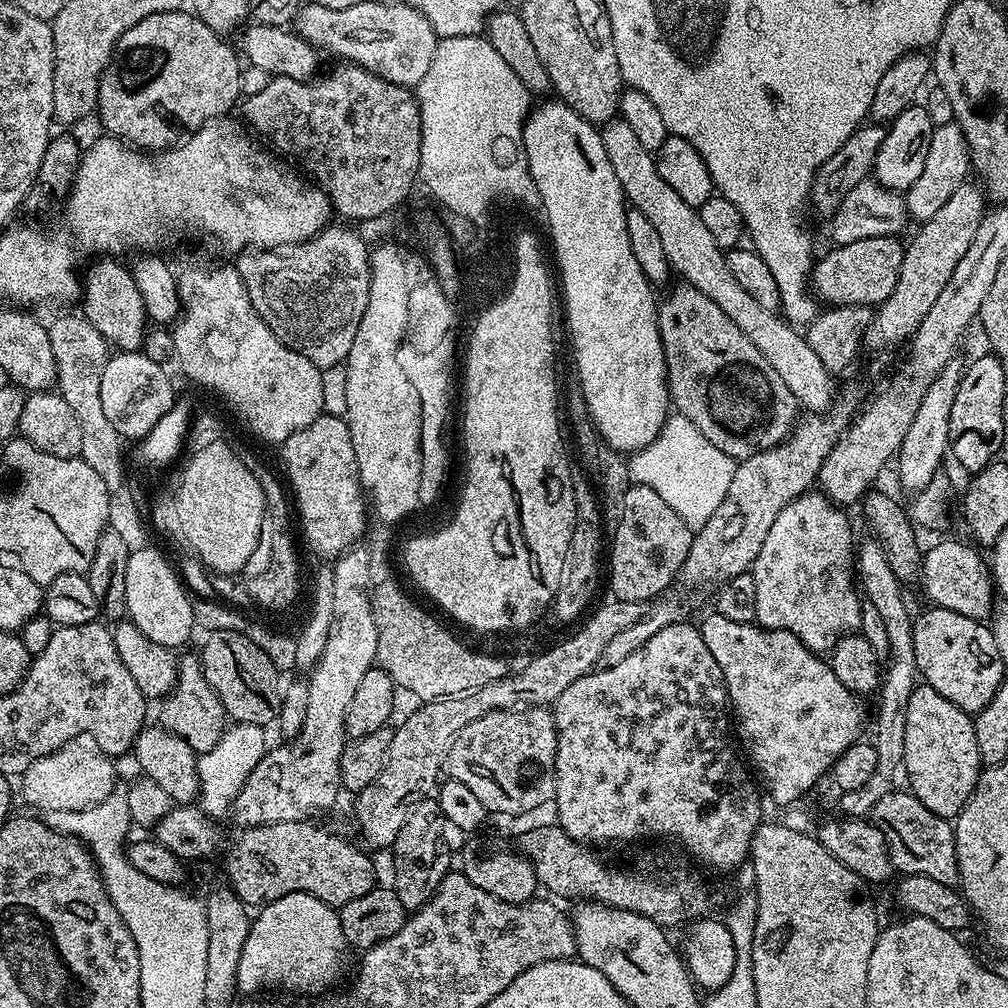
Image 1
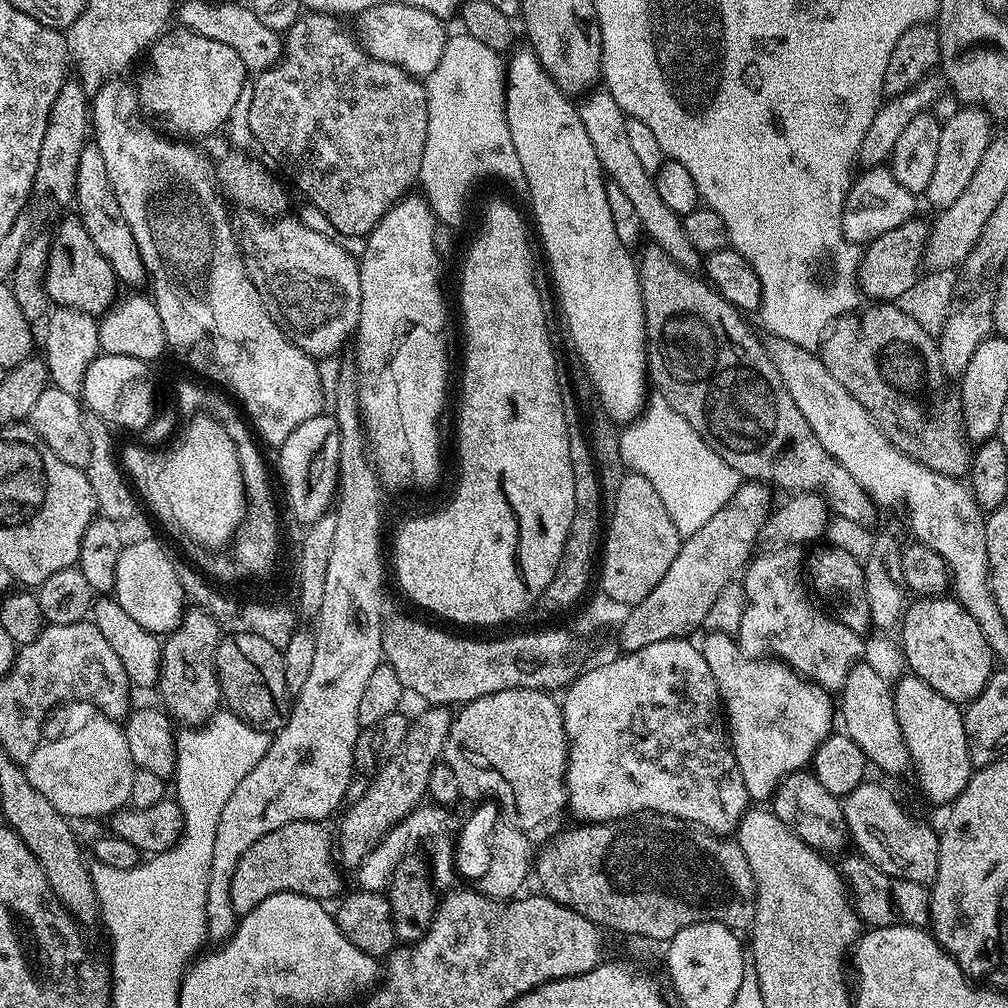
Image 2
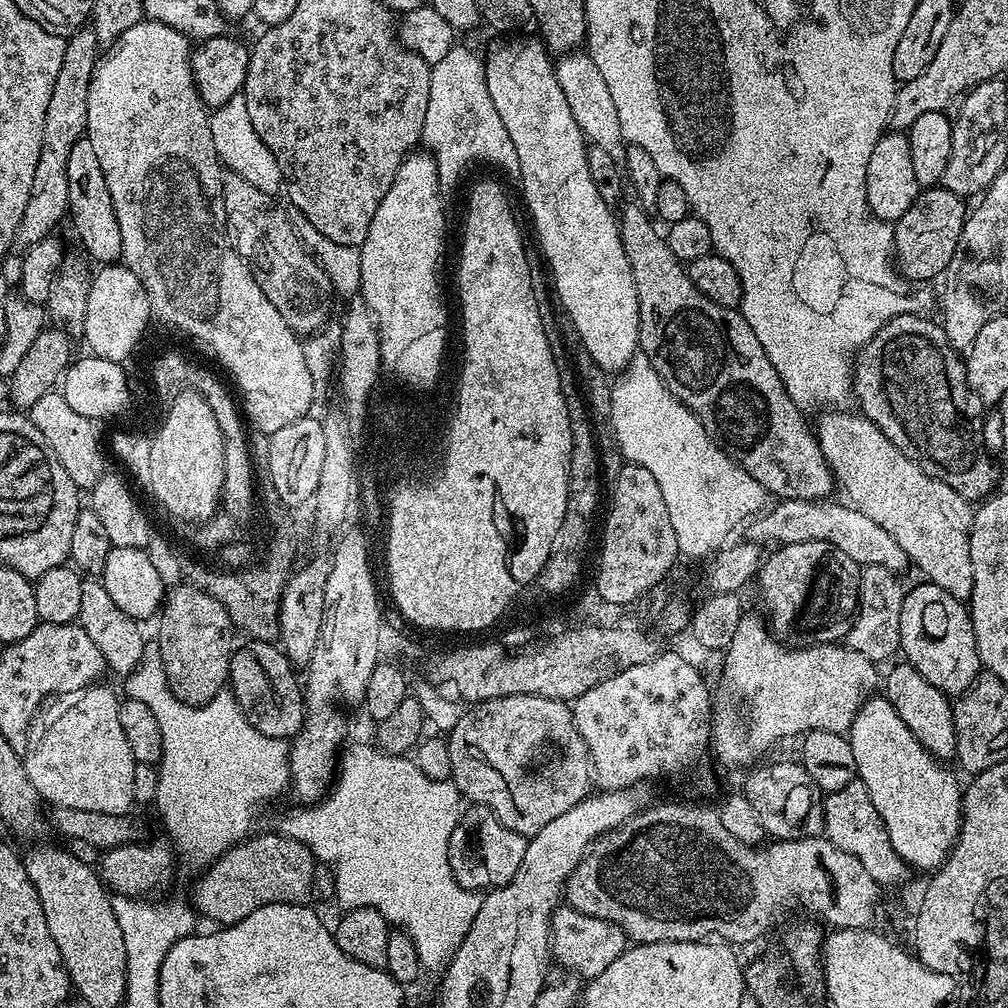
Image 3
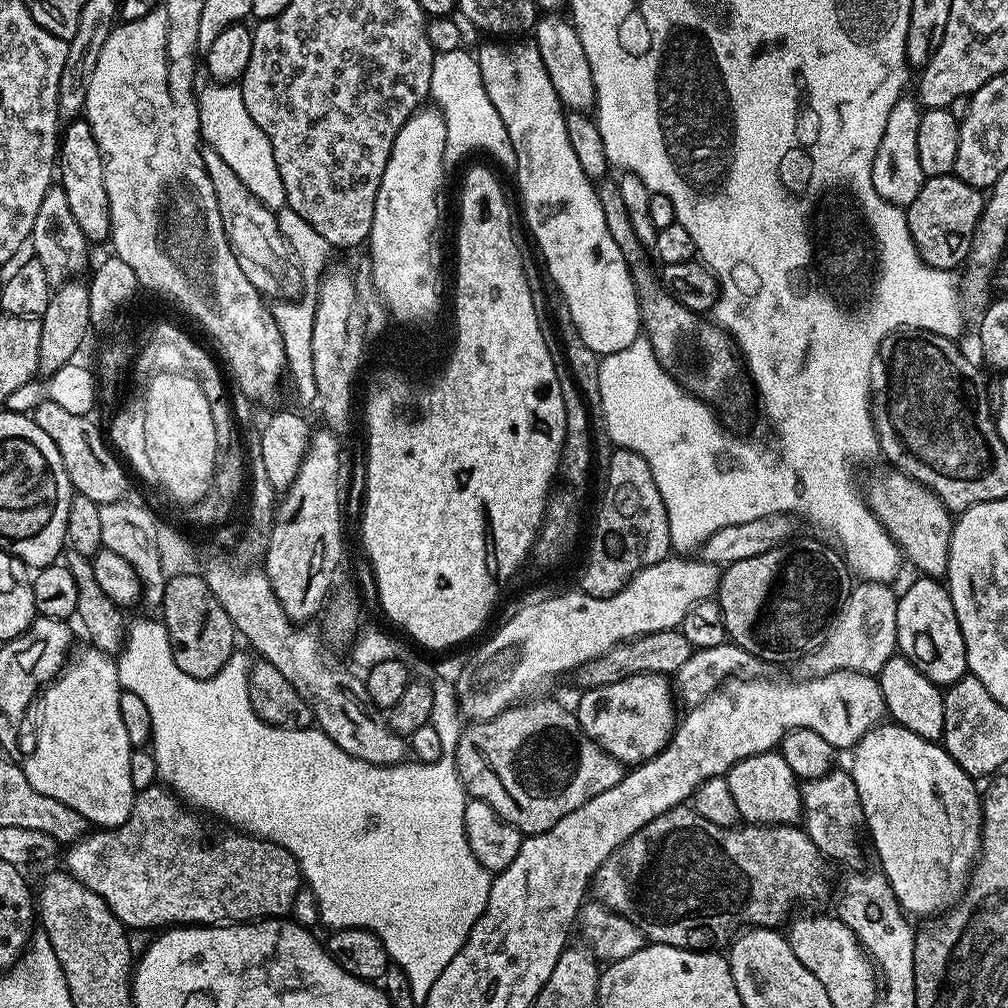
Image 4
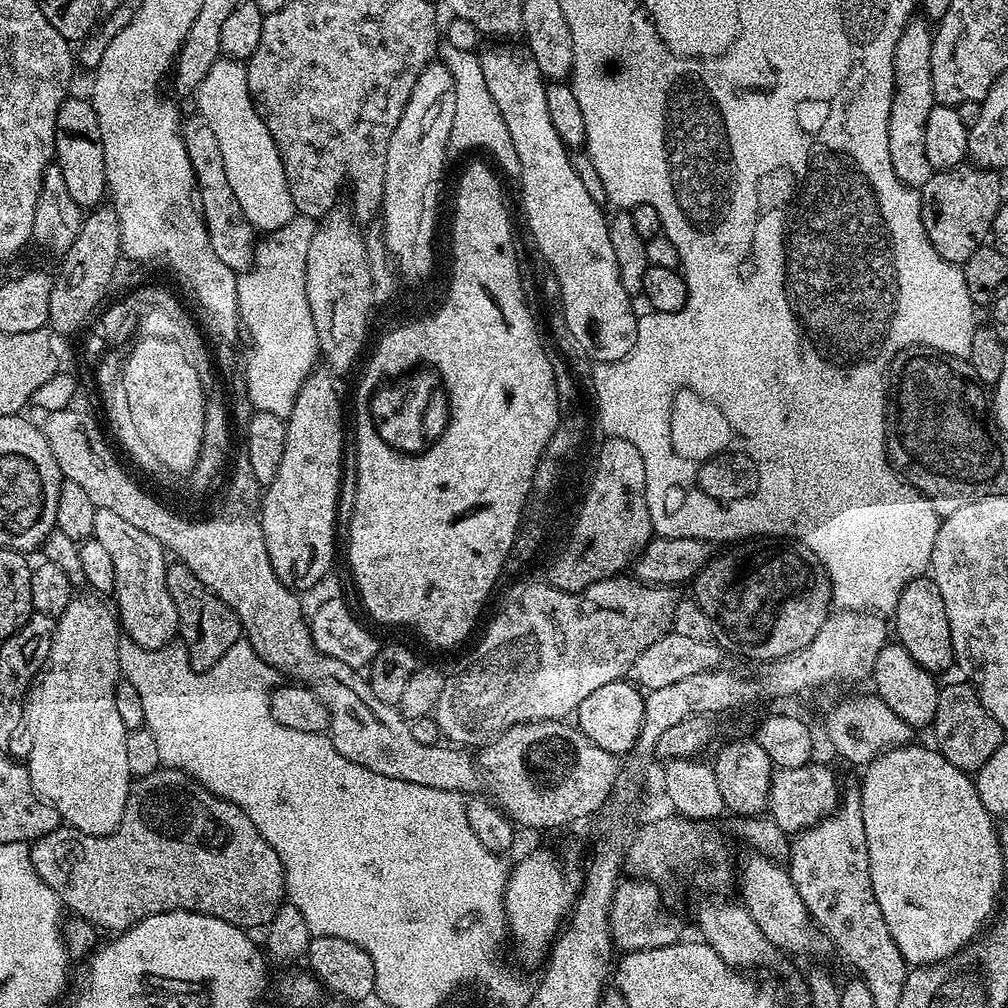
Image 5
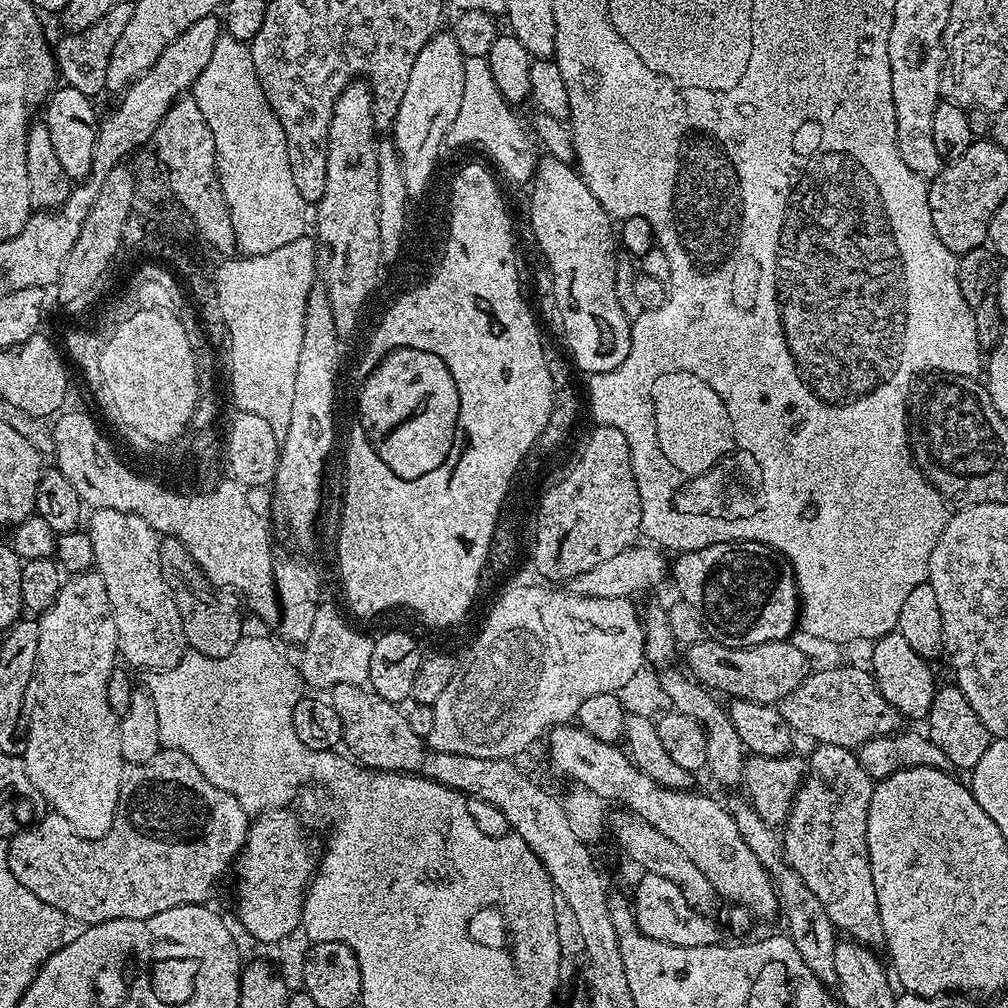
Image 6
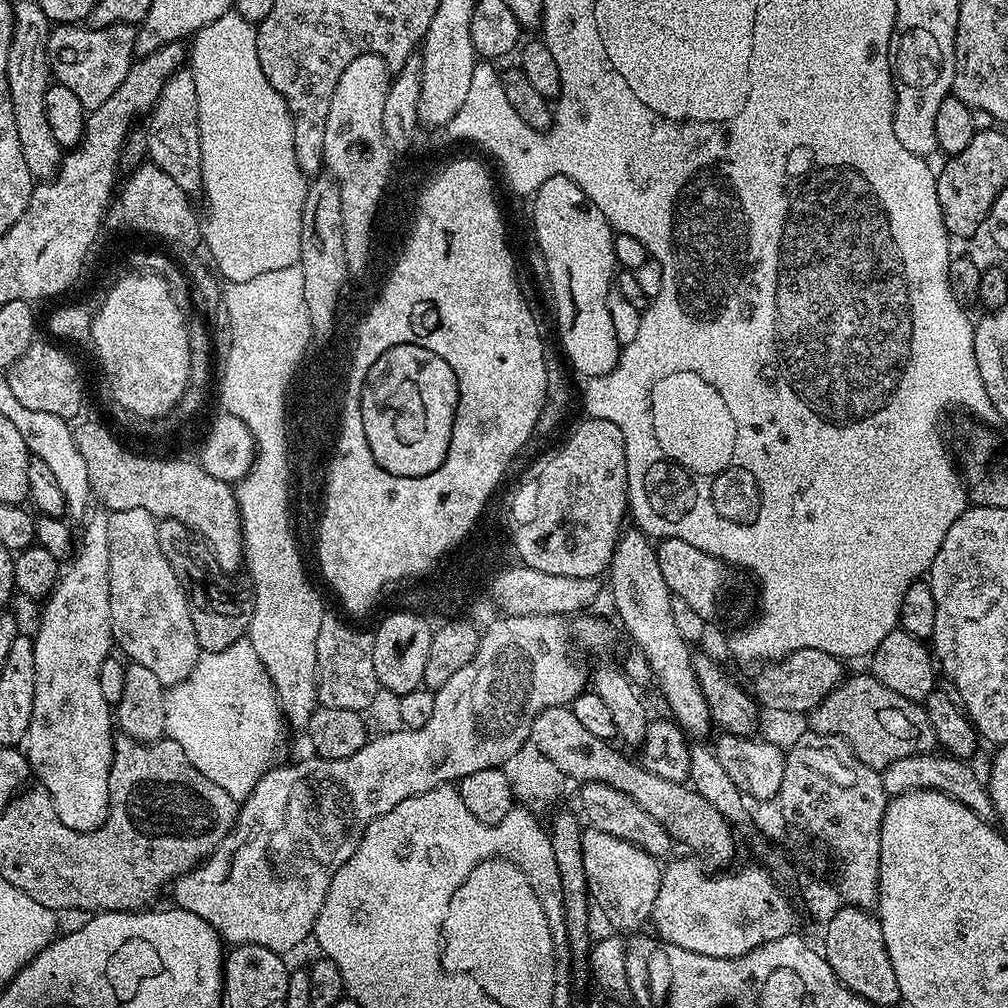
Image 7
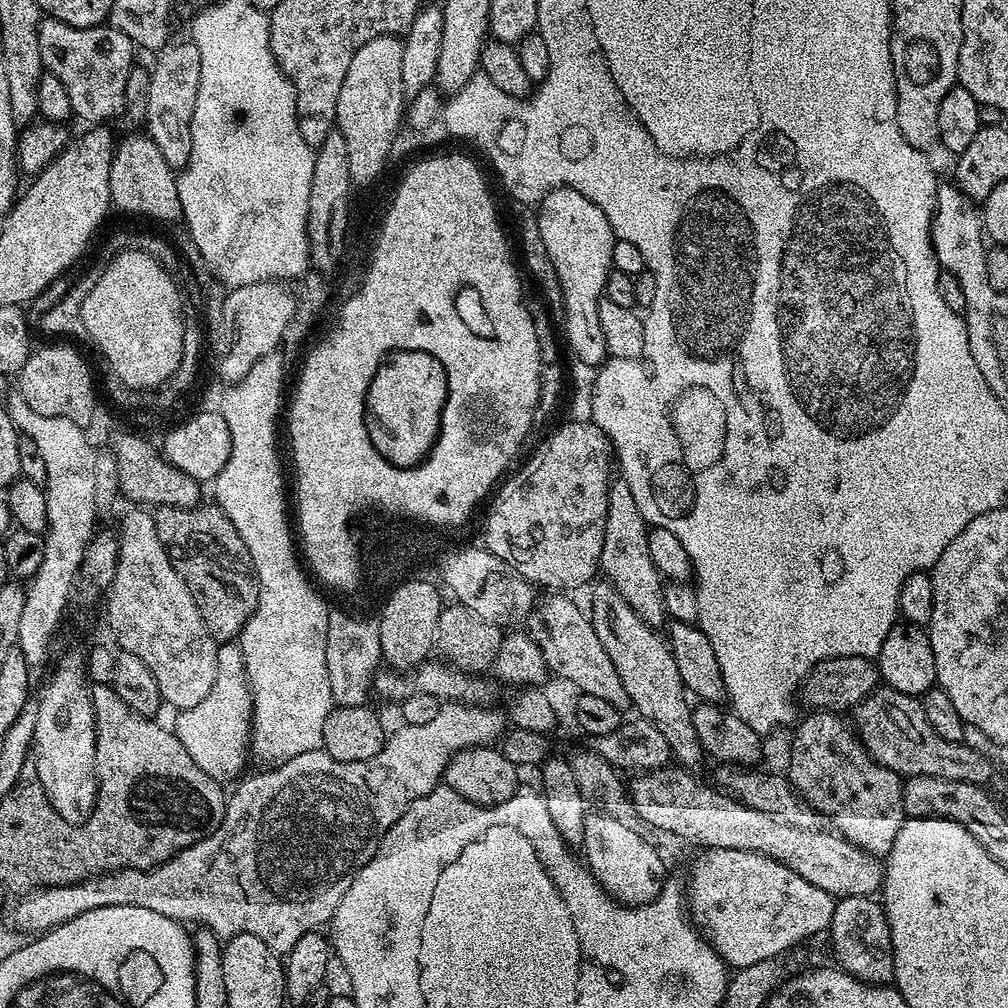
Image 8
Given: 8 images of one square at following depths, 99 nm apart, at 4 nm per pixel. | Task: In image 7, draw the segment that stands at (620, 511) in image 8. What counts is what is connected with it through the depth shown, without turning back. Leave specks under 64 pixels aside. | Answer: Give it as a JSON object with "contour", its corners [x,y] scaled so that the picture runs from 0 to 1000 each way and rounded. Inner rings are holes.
{"contour":[[[630,522],[616,528],[609,542],[607,557],[601,564],[602,571],[603,579],[607,582],[607,599],[611,602],[620,625],[631,638],[628,639],[630,646],[641,653],[649,675],[651,671],[655,687],[667,705],[666,713],[674,718],[684,731],[705,731],[708,719],[704,704],[700,700],[700,688],[696,688],[696,681],[692,681],[692,669],[688,659],[688,640],[681,633],[677,633],[677,628],[669,618],[665,602],[668,590],[661,581],[661,573],[657,573],[657,564],[654,563],[651,553],[651,540]]]}

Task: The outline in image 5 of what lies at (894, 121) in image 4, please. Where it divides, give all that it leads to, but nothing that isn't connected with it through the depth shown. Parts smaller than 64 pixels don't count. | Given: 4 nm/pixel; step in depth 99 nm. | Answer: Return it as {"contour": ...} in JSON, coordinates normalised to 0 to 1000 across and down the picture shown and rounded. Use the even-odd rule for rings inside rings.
{"contour":[[[902,19],[887,54],[887,93],[883,101],[883,161],[887,165],[887,173],[899,186],[912,188],[927,170],[919,157],[919,117],[923,117],[929,94],[923,65],[926,33],[920,19],[909,19]]]}

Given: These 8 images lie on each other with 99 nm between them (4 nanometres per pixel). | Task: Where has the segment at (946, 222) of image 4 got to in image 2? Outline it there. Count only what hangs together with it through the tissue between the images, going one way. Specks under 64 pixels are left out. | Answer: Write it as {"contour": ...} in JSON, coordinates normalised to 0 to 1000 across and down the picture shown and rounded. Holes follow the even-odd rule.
{"contour":[[[913,217],[895,220],[895,224],[875,232],[875,236],[864,238],[856,247],[853,255],[853,288],[858,295],[866,294],[864,297],[869,300],[888,300],[893,292],[914,276],[923,222],[921,218]]]}

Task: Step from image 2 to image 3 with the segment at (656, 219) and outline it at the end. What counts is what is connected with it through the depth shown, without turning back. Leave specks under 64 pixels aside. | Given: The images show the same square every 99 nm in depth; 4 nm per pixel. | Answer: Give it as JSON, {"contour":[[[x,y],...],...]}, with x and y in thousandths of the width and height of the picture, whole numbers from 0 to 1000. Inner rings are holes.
{"contour":[[[579,50],[557,55],[551,61],[550,70],[554,85],[558,85],[558,94],[565,104],[565,113],[569,113],[569,121],[573,121],[573,129],[577,129],[580,140],[585,141],[586,146],[601,149],[612,161],[618,160],[621,140],[613,121],[613,109],[609,109],[609,97],[605,97],[605,88],[587,57]]]}

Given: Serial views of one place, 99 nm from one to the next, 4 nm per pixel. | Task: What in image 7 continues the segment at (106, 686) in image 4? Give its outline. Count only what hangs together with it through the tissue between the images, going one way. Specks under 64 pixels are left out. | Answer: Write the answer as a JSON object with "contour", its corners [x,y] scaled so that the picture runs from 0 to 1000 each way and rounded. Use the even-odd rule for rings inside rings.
{"contour":[[[103,506],[98,507],[95,509],[92,507],[82,517],[82,519],[84,518],[83,529],[80,532],[78,529],[77,547],[70,553],[66,563],[63,564],[60,574],[56,576],[56,582],[52,584],[51,591],[47,592],[46,598],[43,600],[43,602],[45,601],[44,608],[40,611],[40,624],[34,627],[34,708],[30,712],[30,720],[26,731],[26,739],[28,738],[28,742],[26,741],[26,754],[34,767],[35,773],[37,770],[40,773],[37,775],[50,788],[50,792],[54,796],[54,804],[58,808],[62,819],[69,819],[69,823],[77,823],[78,825],[92,825],[94,821],[102,819],[103,813],[107,810],[107,773],[109,772],[111,740],[113,737],[113,706],[105,696],[105,692],[101,692],[101,685],[97,678],[97,665],[101,665],[101,657],[113,643],[111,618],[109,617],[109,557],[108,527],[106,526],[108,509]]]}

